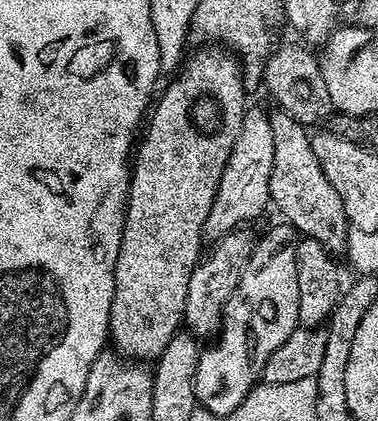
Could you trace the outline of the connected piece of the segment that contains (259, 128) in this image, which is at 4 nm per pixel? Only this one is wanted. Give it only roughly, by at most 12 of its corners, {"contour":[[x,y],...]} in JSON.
{"contour":[[246,106],[205,218],[216,241],[270,206],[270,112]]}

